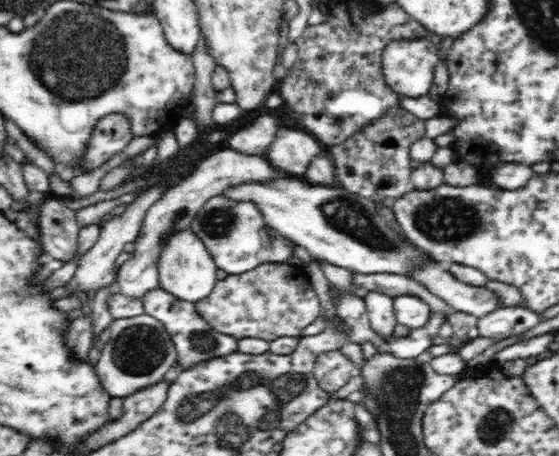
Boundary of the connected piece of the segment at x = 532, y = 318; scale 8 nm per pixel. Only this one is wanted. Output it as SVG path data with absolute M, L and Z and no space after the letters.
M502 306L477 318L480 337L502 341L507 337L518 336L530 331L541 322L542 313L531 311L527 307Z

